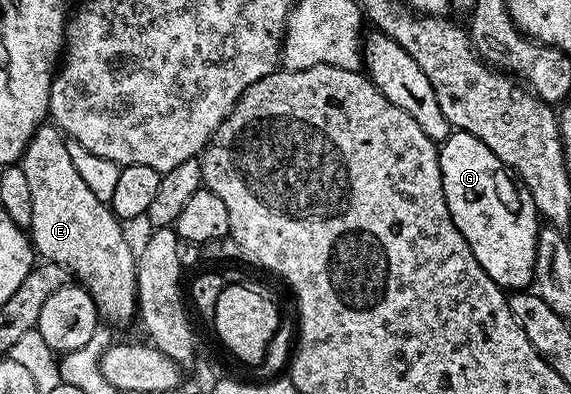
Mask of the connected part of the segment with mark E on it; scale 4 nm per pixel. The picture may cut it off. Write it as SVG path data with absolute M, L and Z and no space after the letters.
M41 125L30 137L24 150L24 158L18 166L26 173L26 182L30 185L30 194L34 204L34 217L30 228L32 246L41 260L57 263L68 270L69 276L78 278L79 286L90 293L96 306L96 314L109 325L128 323L138 315L136 305L136 256L128 239L124 236L121 220L116 218L109 204L98 201L90 185L82 181L76 168L76 162L70 157L68 139L55 125Z

